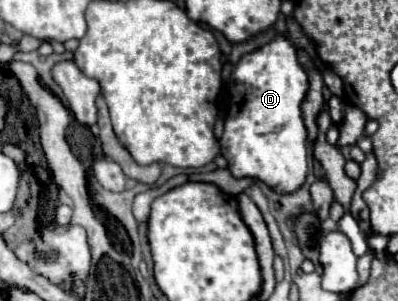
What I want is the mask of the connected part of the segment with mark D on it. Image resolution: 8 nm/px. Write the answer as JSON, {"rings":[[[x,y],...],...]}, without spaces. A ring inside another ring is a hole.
{"rings":[[[275,36],[269,44],[243,54],[231,72],[227,86],[229,110],[221,136],[221,154],[229,162],[229,172],[235,178],[255,178],[277,192],[295,192],[307,178],[307,128],[303,124],[301,102],[309,90],[305,66],[301,66],[297,48],[287,36]]]}

